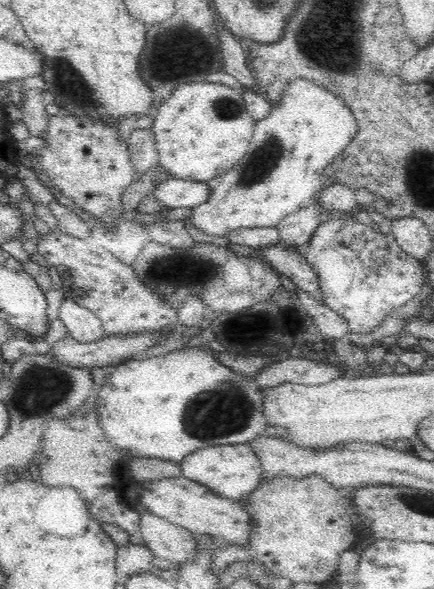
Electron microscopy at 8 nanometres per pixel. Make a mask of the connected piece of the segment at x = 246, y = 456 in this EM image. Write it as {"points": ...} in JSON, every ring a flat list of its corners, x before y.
{"points":[[248,444,210,446,210,448,196,450,180,462,180,468,184,474,183,477,197,483,200,482,200,484,207,486,214,493,228,500,246,501,251,492,259,487,260,480,263,477,260,459,252,452,252,448]]}

